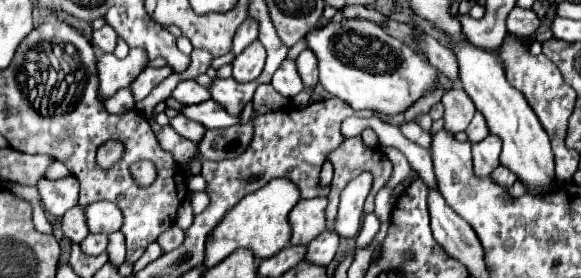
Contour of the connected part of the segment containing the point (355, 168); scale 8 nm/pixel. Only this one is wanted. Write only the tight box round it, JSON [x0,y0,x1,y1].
[326,136,393,232]

